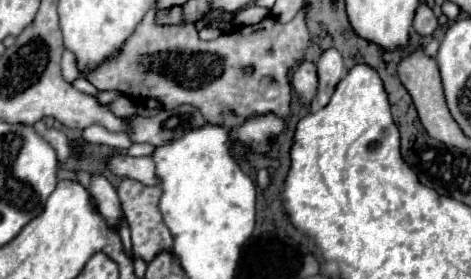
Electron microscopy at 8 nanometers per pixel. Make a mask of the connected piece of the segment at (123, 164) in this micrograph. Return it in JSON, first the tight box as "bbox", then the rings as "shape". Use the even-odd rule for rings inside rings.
{"bbox":[106,154,156,186],"shape":[[[112,154],[106,158],[106,166],[112,174],[116,174],[120,178],[132,178],[146,186],[156,184],[156,172],[154,172],[156,166],[152,164],[150,156],[132,158],[126,154]]]}

